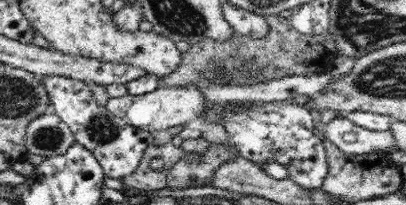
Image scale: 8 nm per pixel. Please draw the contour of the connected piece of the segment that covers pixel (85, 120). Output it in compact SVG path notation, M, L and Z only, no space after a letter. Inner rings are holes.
M46 75L44 83L56 114L71 128L76 141L95 156L105 176L121 179L138 169L142 155L155 143L154 133L133 127L113 115L105 106L98 105L92 89L84 81Z

